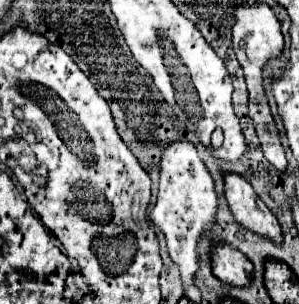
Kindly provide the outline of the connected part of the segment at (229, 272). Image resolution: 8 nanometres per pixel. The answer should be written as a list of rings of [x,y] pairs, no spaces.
[[[216,246],[212,250],[212,272],[224,284],[246,288],[252,282],[252,262],[230,246]]]

